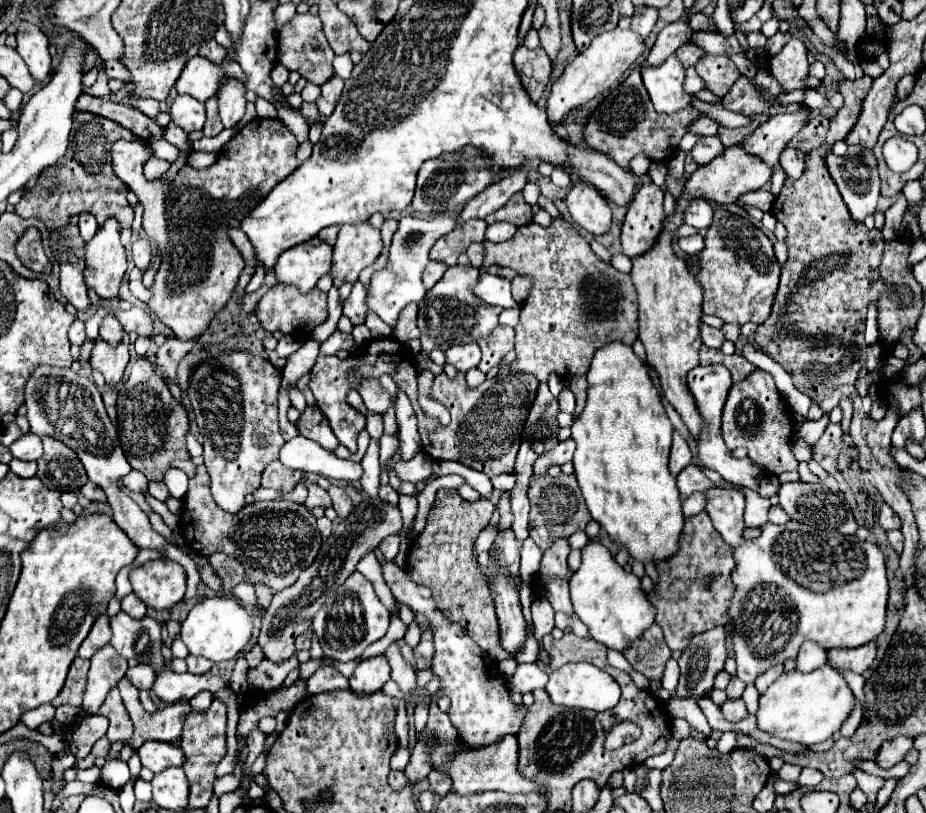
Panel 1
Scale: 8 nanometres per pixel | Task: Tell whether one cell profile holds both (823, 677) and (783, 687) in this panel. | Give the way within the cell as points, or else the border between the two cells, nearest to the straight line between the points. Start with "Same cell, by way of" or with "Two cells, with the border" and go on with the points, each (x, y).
Same cell, by way of (803, 682)

